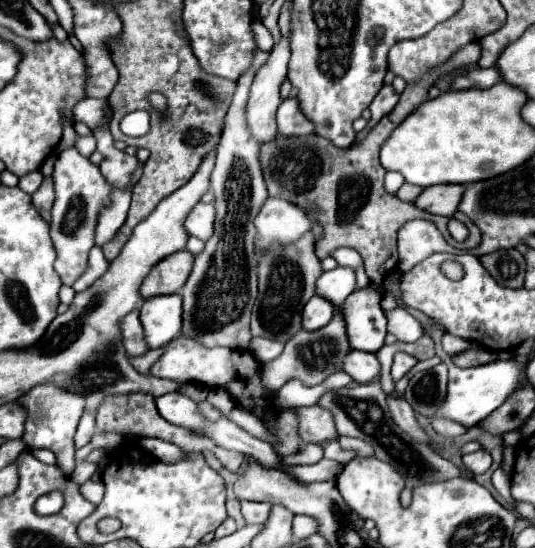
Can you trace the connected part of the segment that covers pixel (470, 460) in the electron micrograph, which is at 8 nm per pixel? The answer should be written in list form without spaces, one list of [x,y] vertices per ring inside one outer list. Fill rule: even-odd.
[[[478,450],[478,452],[472,452],[472,454],[464,454],[464,466],[472,472],[472,474],[484,474],[490,464],[492,464],[492,458],[486,450]]]

